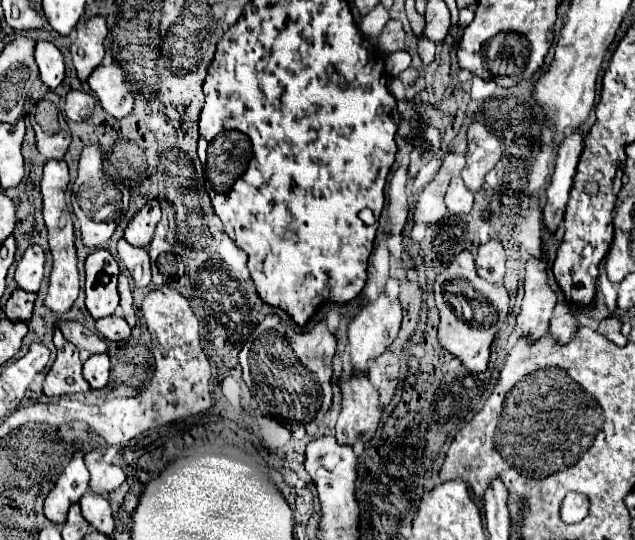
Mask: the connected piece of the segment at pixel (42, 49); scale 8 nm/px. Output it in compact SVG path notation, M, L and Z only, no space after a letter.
M37 42L35 44L35 62L39 68L39 78L45 86L55 90L65 76L65 62L63 54L51 42Z

